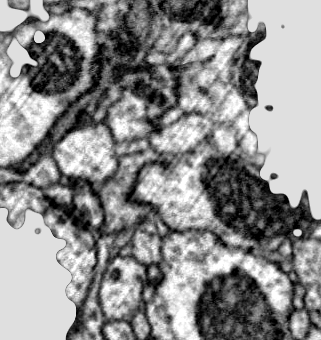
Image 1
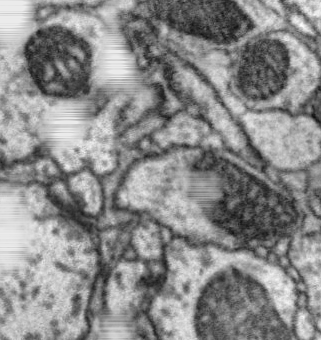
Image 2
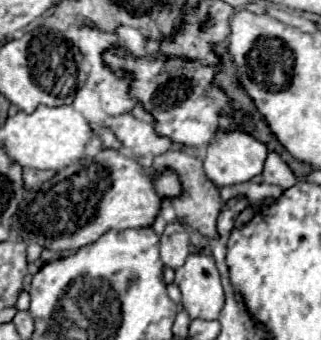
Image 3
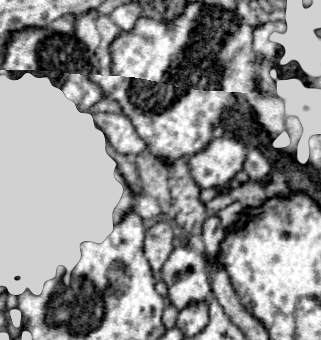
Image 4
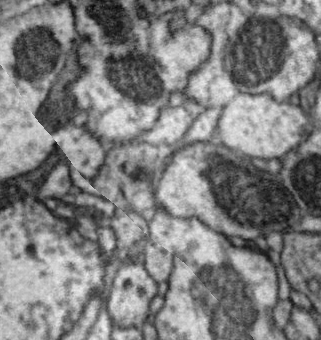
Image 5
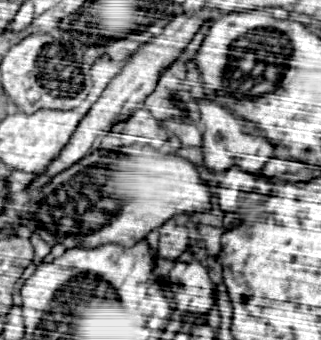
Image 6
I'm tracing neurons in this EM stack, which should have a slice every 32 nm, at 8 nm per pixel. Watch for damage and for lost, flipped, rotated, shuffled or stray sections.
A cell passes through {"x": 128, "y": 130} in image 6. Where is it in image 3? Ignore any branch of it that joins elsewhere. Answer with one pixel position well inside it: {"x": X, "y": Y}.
{"x": 138, "y": 137}

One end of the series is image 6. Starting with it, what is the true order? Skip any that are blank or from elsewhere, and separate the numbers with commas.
6, 2, 1, 3, 5, 4

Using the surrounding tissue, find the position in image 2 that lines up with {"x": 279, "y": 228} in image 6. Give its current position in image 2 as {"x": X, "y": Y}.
{"x": 41, "y": 228}

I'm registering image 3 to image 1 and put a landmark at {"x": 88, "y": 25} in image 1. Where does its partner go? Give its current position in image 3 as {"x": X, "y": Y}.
{"x": 232, "y": 25}

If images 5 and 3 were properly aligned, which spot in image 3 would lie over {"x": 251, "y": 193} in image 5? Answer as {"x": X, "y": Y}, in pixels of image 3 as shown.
{"x": 57, "y": 204}

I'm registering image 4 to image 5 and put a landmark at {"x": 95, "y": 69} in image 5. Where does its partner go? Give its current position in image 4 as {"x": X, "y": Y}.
{"x": 228, "y": 84}

